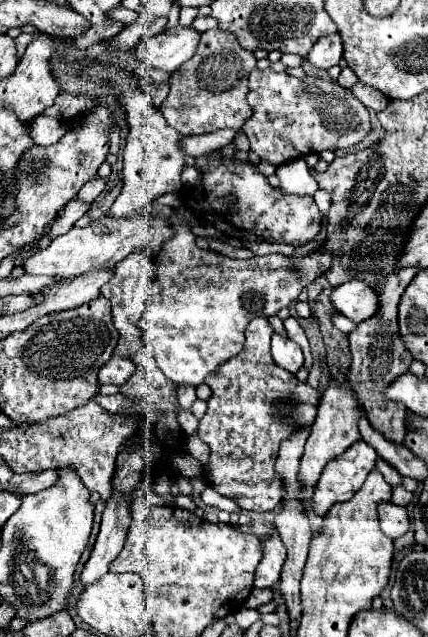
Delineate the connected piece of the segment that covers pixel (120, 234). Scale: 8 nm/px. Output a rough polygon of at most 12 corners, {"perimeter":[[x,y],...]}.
{"perimeter":[[155,215],[71,227],[25,261],[29,275],[113,269],[173,235]]}

